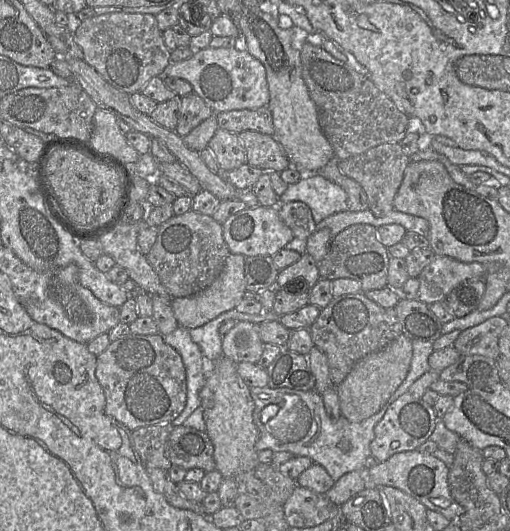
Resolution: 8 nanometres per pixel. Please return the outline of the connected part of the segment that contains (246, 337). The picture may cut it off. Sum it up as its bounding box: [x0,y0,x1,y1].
[222,321,264,364]

